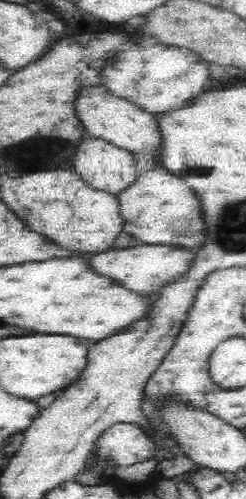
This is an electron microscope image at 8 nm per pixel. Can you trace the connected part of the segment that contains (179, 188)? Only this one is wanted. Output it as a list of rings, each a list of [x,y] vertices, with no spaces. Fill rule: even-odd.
[[[161,167],[145,171],[117,194],[123,232],[135,236],[143,245],[185,246],[194,248],[203,238],[197,200],[191,200],[191,186]]]

